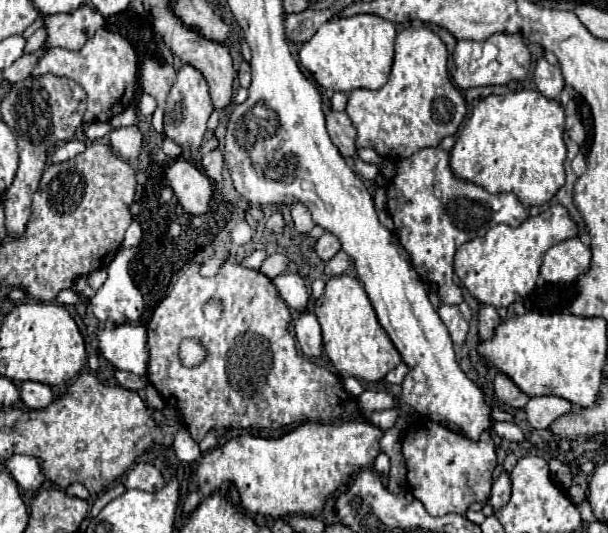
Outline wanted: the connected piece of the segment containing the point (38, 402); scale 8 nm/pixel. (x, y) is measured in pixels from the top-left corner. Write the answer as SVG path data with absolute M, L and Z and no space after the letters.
M24 382L20 396L28 408L46 408L54 402L56 390L42 382Z

